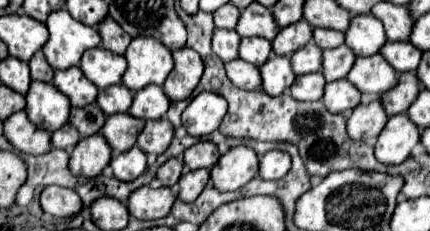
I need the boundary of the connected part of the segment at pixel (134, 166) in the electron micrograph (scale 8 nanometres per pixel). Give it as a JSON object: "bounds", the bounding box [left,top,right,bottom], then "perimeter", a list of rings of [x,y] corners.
{"bounds":[110,146,146,180],"perimeter":[[[132,146],[130,150],[114,156],[110,160],[110,168],[118,180],[134,180],[146,170],[146,154],[138,146]]]}

